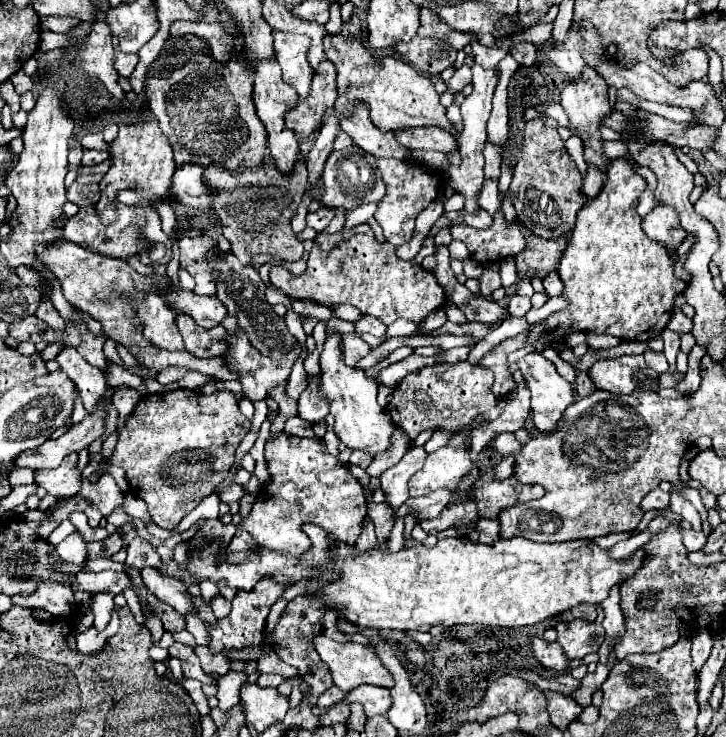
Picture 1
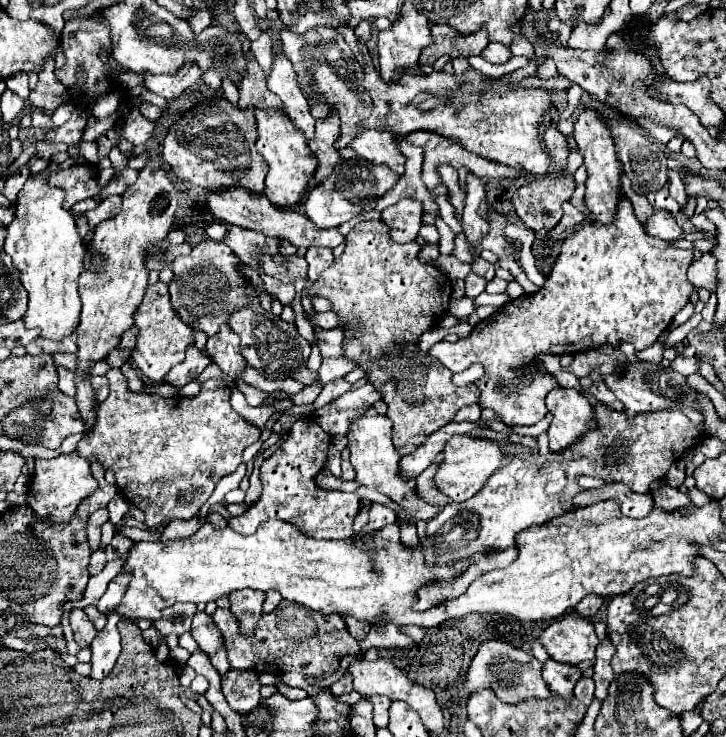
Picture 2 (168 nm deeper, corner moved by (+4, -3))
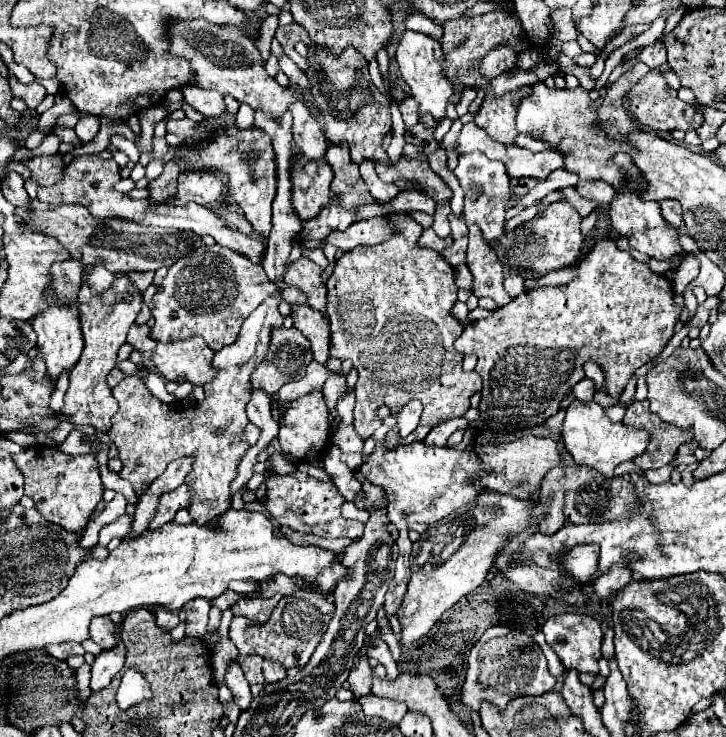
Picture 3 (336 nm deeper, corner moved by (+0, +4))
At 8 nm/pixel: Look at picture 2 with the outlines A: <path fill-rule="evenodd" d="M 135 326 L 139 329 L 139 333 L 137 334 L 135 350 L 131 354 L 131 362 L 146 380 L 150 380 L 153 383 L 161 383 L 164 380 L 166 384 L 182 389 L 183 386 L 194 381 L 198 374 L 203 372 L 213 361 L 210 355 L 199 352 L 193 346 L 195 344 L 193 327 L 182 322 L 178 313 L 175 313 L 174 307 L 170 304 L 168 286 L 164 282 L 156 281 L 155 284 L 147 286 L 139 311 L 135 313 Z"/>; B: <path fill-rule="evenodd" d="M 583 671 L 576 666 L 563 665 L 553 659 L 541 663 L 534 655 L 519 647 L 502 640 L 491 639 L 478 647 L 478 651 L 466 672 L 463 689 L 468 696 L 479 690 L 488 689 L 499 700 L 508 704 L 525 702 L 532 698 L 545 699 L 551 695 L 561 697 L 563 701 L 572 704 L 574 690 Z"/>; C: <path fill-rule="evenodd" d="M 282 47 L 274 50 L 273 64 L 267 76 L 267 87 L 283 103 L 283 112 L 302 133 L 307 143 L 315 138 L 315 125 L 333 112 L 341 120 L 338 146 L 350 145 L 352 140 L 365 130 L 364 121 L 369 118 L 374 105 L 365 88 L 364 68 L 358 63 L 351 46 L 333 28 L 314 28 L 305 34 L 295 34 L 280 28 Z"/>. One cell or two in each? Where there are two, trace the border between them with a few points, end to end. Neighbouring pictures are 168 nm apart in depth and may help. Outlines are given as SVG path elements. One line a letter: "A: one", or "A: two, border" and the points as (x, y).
A: two, border (192, 345), (185, 351), (184, 358), (175, 364), (163, 376), (163, 379)
B: two, border (543, 663), (541, 667), (542, 679), (551, 694)
C: two, border (279, 49), (292, 66), (297, 86), (307, 101), (309, 114), (316, 121)

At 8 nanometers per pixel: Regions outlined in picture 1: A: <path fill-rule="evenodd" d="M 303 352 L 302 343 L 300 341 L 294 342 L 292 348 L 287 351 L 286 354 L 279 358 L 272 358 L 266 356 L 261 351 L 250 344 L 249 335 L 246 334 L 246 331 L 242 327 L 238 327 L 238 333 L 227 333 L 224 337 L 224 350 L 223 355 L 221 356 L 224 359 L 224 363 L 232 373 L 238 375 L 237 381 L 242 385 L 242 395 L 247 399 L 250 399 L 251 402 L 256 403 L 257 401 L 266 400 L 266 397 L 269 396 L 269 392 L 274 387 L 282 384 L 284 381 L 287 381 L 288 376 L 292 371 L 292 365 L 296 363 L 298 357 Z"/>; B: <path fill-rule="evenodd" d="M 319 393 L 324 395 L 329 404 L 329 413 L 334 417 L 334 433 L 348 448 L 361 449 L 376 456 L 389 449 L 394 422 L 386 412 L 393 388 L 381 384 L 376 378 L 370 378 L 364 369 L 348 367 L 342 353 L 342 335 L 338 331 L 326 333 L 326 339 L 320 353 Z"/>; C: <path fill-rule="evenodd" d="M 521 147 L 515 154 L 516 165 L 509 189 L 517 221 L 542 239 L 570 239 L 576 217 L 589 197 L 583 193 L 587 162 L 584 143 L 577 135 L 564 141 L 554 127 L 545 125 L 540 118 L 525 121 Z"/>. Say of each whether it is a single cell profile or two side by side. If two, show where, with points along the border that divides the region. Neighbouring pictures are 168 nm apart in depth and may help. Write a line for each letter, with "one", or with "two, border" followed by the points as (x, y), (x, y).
A: one
B: two, border (374, 378), (377, 387), (375, 400), (385, 408)
C: two, border (565, 143), (565, 150), (575, 163), (577, 170), (584, 177)

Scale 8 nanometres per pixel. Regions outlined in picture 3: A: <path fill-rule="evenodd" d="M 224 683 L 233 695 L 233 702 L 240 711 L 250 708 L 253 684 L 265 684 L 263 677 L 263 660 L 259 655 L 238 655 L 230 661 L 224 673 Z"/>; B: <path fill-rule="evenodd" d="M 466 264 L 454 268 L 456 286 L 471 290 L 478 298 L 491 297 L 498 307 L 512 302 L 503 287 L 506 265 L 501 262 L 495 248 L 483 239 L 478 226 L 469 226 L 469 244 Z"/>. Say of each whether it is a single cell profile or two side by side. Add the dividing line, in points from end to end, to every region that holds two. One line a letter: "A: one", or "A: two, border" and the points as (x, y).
A: two, border (237, 659), (244, 677), (250, 686)
B: two, border (466, 263), (472, 275), (471, 289)

